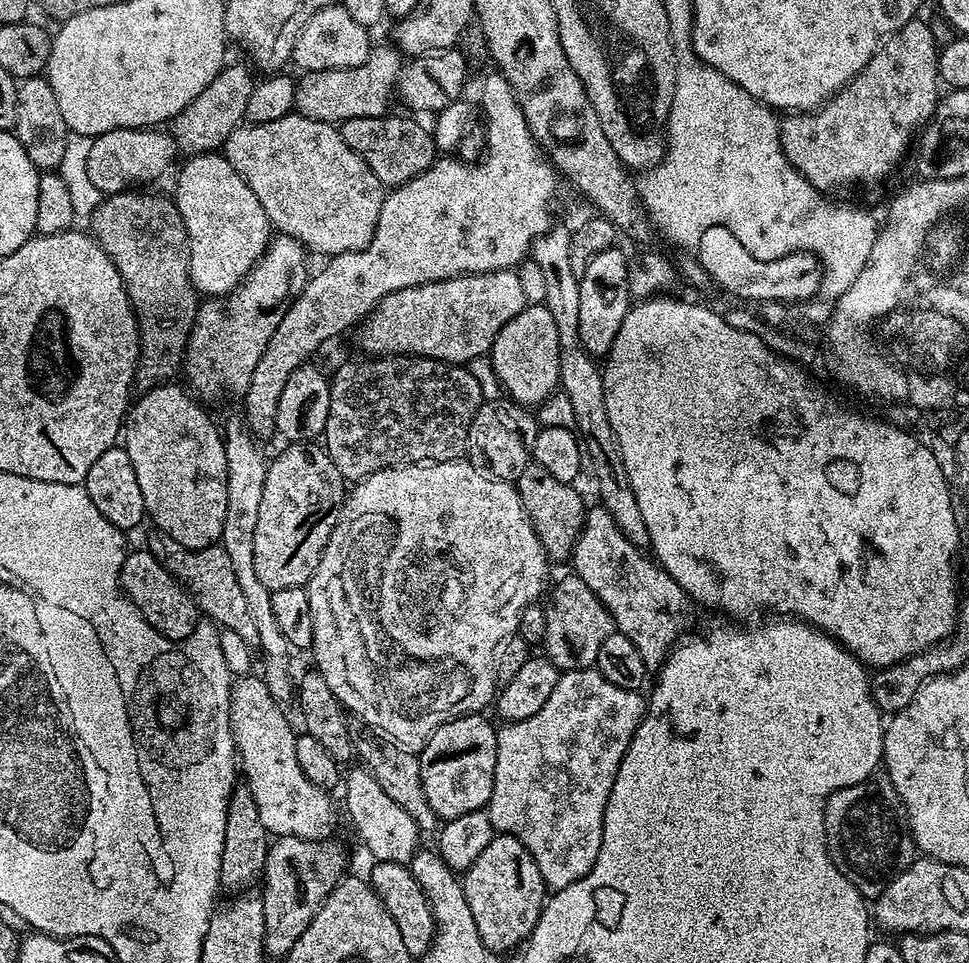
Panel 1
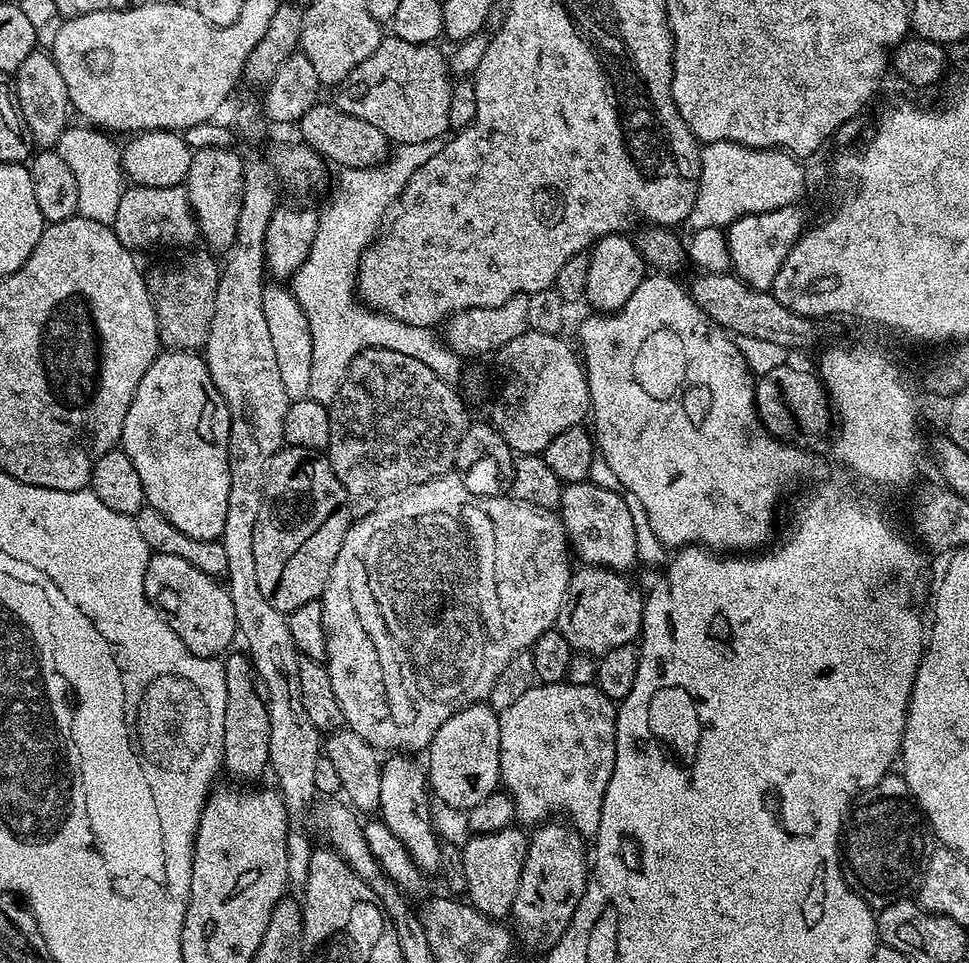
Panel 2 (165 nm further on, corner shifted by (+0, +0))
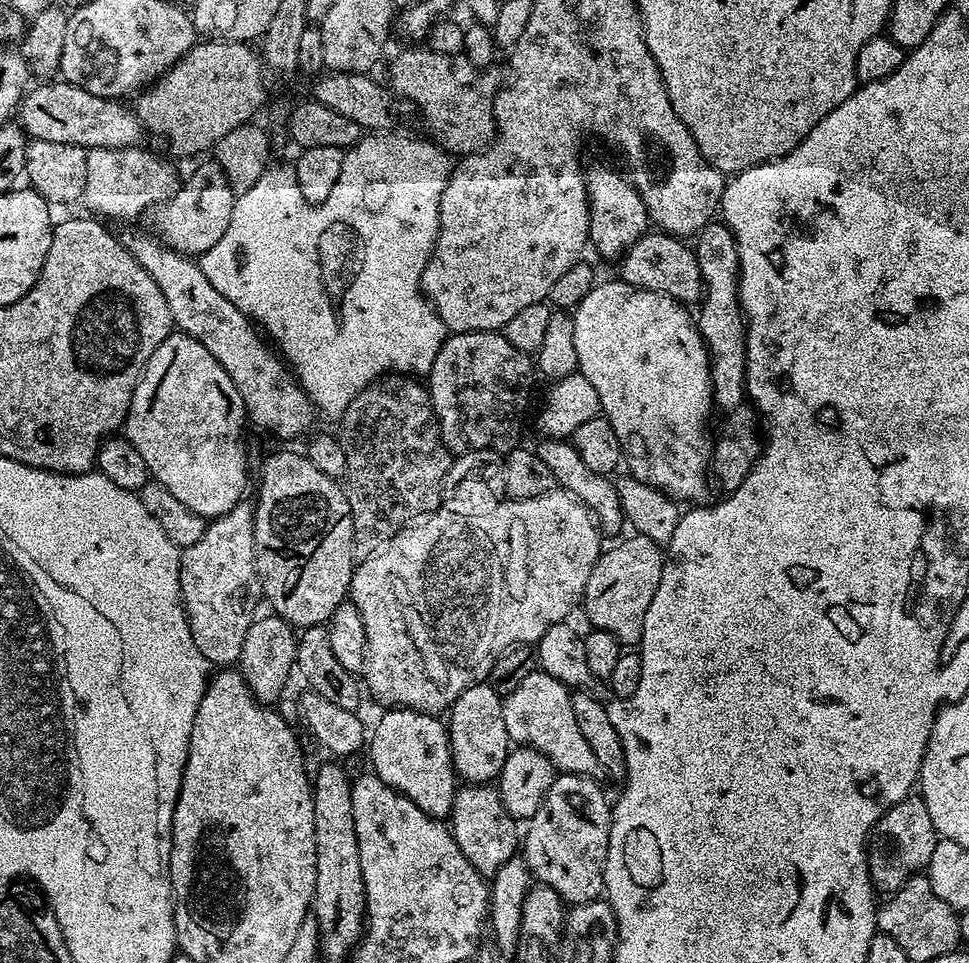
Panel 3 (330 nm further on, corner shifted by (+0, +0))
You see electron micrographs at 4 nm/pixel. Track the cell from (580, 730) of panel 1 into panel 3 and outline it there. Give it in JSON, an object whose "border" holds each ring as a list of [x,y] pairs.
{"border":[[[533,670],[517,683],[517,688],[513,692],[503,697],[503,701],[502,718],[506,722],[509,741],[520,746],[536,748],[542,754],[546,754],[553,768],[560,772],[596,776],[601,771],[600,762],[594,756],[590,742],[586,742],[586,738],[582,738],[582,730],[578,730],[578,718],[572,709],[572,697],[562,681],[556,680],[546,671]]]}

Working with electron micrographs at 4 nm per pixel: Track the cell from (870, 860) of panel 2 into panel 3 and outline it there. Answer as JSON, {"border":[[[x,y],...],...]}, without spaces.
{"border":[[[909,794],[902,802],[892,805],[870,833],[868,873],[873,885],[884,894],[891,894],[912,876],[923,873],[938,846],[934,822],[930,822],[930,810],[926,810],[919,795]]]}

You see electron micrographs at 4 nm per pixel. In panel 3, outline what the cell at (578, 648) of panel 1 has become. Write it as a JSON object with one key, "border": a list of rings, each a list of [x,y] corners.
{"border":[[[639,534],[631,535],[621,544],[616,544],[613,548],[605,547],[601,551],[594,570],[590,570],[590,582],[586,582],[586,590],[582,597],[582,609],[584,608],[585,614],[588,615],[591,627],[614,634],[614,638],[618,638],[624,646],[639,645],[644,633],[646,610],[650,610],[650,601],[654,599],[654,594],[658,590],[658,582],[662,582],[666,563],[666,552],[661,545]]]}

